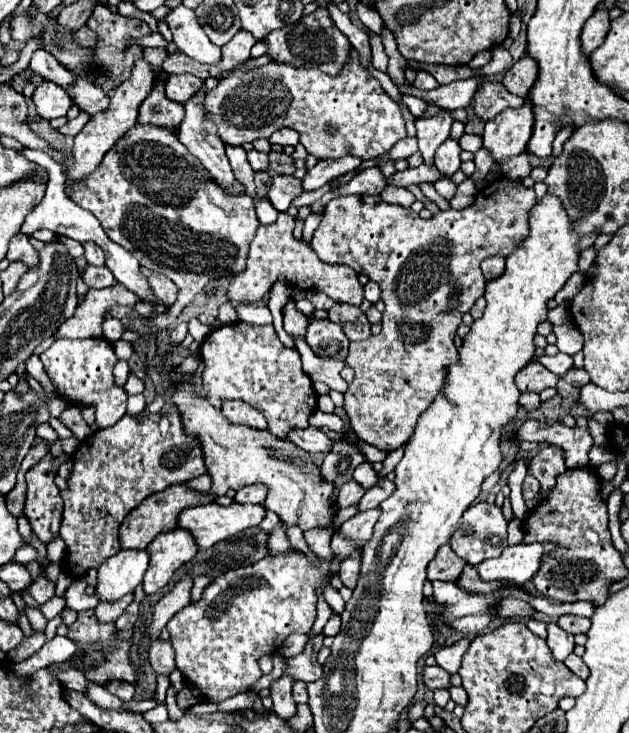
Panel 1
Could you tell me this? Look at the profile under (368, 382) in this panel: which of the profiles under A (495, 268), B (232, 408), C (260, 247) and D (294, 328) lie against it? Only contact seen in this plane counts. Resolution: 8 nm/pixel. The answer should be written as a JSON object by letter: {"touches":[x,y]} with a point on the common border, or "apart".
{"A":{"touches":[484,260]},"B":"apart","C":{"touches":[333,263]},"D":"apart"}

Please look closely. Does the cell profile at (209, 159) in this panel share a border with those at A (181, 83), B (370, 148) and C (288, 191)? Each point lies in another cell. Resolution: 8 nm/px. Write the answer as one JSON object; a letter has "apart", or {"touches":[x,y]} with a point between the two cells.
{"A":{"touches":[192,95]},"B":{"touches":[212,120]},"C":"apart"}

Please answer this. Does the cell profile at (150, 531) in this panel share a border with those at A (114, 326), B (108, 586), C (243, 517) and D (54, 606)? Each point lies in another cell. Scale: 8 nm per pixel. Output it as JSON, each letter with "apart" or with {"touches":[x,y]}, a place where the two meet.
{"A":"apart","B":{"touches":[134,548]},"C":{"touches":[191,507]},"D":"apart"}

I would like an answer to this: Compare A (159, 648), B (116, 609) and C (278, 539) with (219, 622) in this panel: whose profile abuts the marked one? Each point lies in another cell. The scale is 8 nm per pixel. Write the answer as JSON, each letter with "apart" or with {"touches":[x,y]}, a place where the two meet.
{"A":{"touches":[173,652]},"B":"apart","C":{"touches":[281,553]}}

